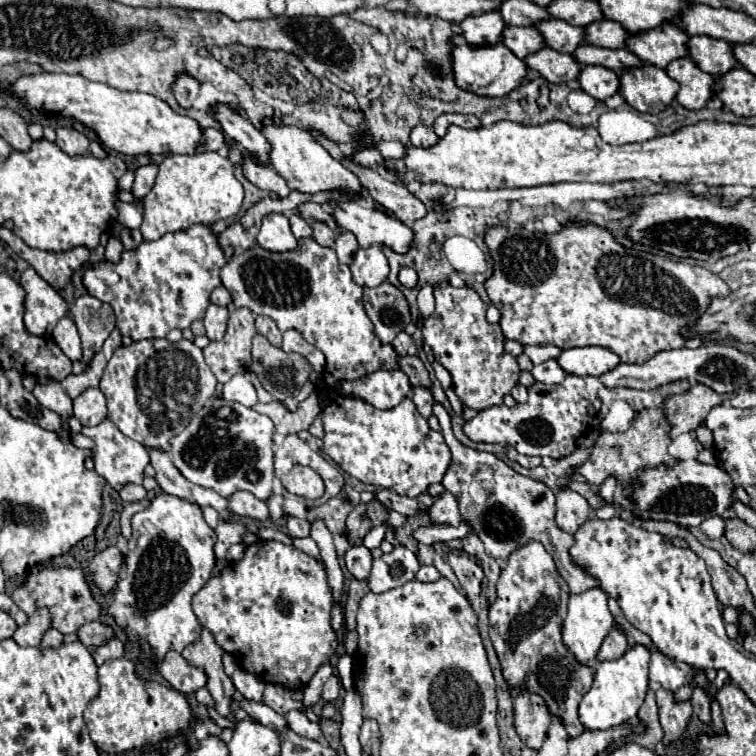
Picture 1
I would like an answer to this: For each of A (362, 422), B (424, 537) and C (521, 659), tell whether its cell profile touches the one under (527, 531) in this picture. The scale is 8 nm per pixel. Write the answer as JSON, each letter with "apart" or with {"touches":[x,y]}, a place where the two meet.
{"A":{"touches":[450,455]},"B":{"touches":[469,523]},"C":{"touches":[551,558]}}

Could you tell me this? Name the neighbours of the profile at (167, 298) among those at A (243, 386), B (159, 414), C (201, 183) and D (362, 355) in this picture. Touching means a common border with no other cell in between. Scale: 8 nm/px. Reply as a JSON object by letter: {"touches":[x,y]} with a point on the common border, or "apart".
{"A":"apart","B":{"touches":[149,338]},"C":{"touches":[176,232]},"D":{"touches":[220,270]}}

